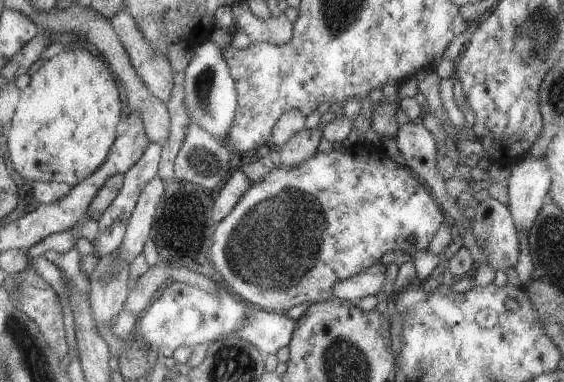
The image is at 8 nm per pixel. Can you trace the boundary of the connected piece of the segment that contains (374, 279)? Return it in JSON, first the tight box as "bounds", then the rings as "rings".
{"bounds":[332,262,387,303],"rings":[[[379,262],[358,275],[336,282],[332,290],[333,297],[356,303],[369,294],[382,296],[383,286],[387,280],[385,267]]]}

